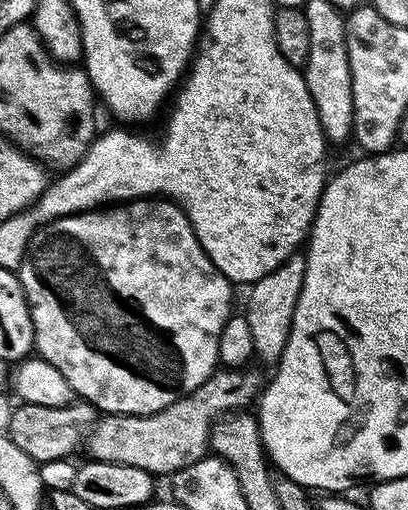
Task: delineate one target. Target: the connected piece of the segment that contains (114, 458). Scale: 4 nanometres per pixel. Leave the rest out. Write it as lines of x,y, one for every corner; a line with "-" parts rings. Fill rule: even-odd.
254,365
244,366
242,369
228,369
226,367
216,368
211,378
197,391
177,399
177,403
169,403
156,413
142,413
133,415
132,413
116,413
114,415
103,415
96,420
95,430
87,436
86,452
91,452
90,456
97,461
108,461
117,463
125,467
141,467
141,471
152,475
167,473
173,475
185,467
200,461
202,457
208,456
211,443
211,428
221,417
226,417
236,411
243,411
250,408
258,398
263,387
263,378
260,371

